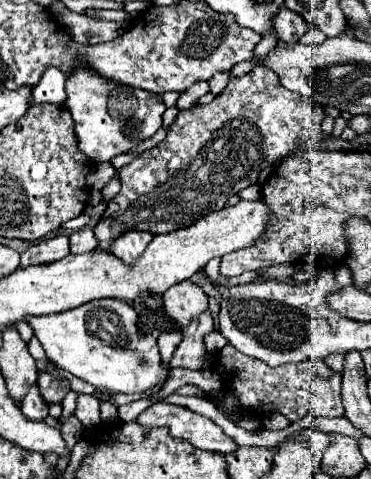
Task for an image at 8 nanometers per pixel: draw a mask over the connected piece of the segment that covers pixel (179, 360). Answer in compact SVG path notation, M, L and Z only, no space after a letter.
M205 310L199 316L195 316L185 328L183 328L183 340L177 346L171 366L173 368L191 368L191 370L201 370L203 356L205 356L205 346L203 346L203 336L213 330L213 318L211 312Z

